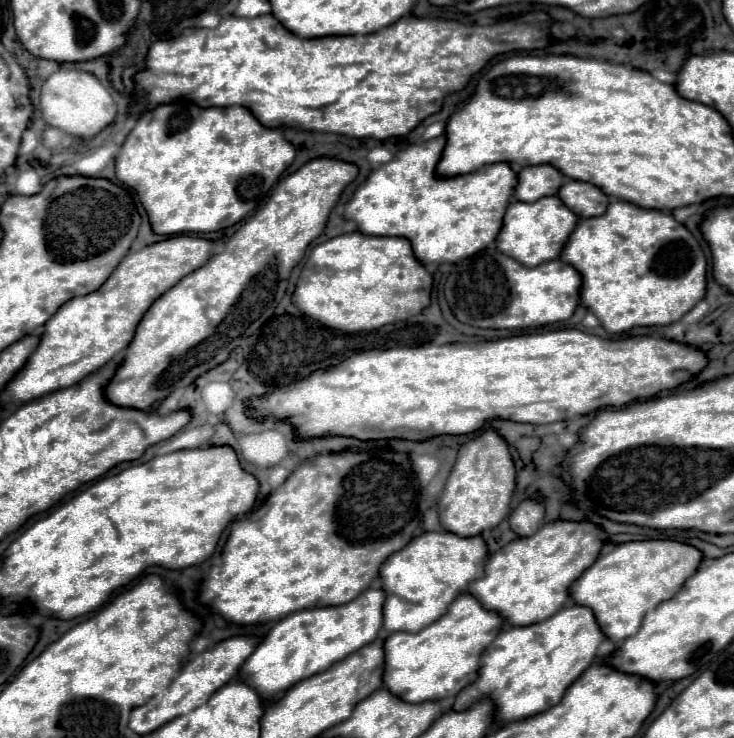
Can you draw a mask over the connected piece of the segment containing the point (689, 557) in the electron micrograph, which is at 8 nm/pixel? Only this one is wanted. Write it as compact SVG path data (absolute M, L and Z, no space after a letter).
M673 539L619 543L601 553L595 565L591 565L575 585L571 585L571 595L577 605L593 609L599 627L613 643L621 643L639 631L647 611L669 601L683 587L683 581L697 571L701 561L703 553L697 547Z

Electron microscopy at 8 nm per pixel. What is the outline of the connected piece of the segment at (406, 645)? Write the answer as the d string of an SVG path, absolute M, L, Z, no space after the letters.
M471 593L459 595L447 613L419 633L391 633L385 641L385 687L409 703L441 701L469 687L481 669L481 657L497 633L505 627L499 613L483 609Z

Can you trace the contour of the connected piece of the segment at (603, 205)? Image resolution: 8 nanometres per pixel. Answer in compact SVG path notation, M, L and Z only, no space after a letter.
M575 179L563 183L559 197L575 215L581 217L599 217L607 211L609 205L609 197L599 187Z

